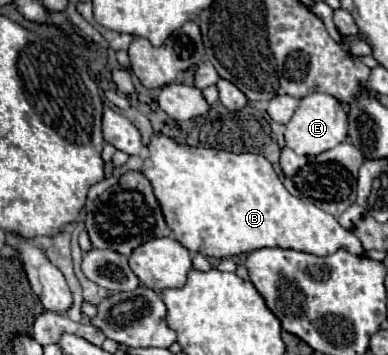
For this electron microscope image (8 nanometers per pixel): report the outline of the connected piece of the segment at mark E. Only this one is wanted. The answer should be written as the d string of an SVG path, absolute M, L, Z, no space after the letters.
M312 92L306 98L302 98L298 110L294 112L284 130L286 146L290 146L296 154L306 154L306 156L316 156L320 152L326 152L336 144L344 142L346 136L348 136L348 124L342 104L334 96L322 92Z

